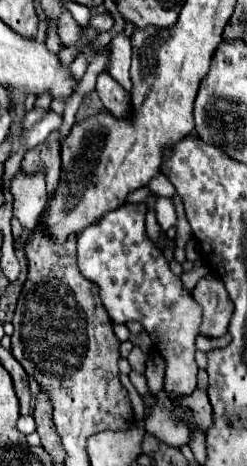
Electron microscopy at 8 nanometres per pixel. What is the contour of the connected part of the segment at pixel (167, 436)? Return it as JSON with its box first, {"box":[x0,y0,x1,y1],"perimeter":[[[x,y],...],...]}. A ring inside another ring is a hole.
{"box":[145,389,213,447],"perimeter":[[[197,389],[193,395],[173,399],[173,403],[171,403],[171,397],[165,391],[161,391],[157,395],[157,399],[151,397],[151,417],[145,421],[145,427],[151,435],[155,435],[159,441],[163,441],[167,445],[173,445],[173,447],[187,445],[189,435],[195,427],[207,431],[211,425],[213,425],[213,411],[211,411],[211,405],[209,405],[207,391],[203,391],[203,389]]]}

